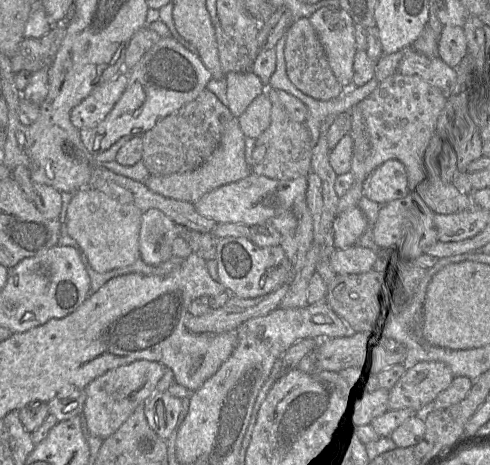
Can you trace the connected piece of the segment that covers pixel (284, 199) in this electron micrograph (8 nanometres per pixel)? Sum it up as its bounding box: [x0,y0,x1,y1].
[193,173,307,227]

